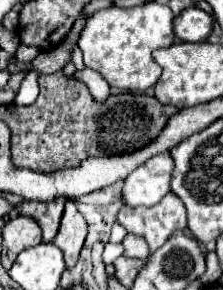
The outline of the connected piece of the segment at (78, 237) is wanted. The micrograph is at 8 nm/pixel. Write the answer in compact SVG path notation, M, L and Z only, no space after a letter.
M66 200L66 210L64 210L64 216L62 216L62 224L60 224L60 230L54 238L54 244L64 252L66 268L76 266L80 250L82 250L84 240L86 240L86 234L88 234L86 220L78 212L74 200Z

